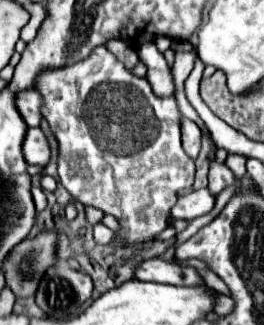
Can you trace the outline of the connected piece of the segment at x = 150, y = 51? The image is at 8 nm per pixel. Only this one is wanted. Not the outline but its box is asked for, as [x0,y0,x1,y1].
[138,44,176,96]

